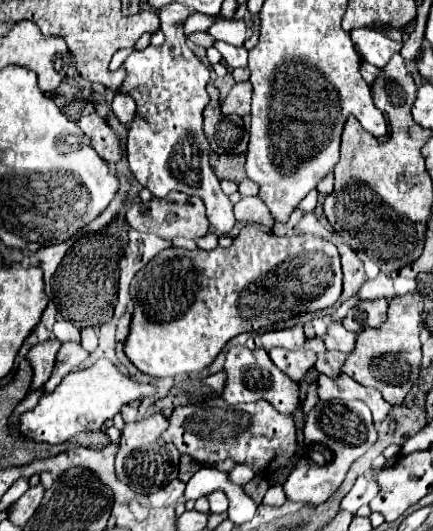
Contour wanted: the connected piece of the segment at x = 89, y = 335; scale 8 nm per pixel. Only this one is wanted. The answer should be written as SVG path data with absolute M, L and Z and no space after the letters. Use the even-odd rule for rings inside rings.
M88 326L81 329L81 345L88 352L93 352L98 346L97 327Z

